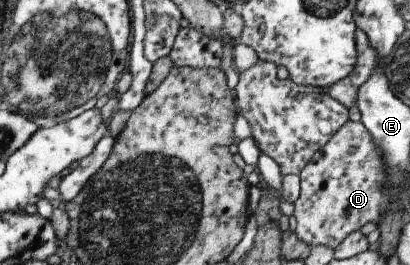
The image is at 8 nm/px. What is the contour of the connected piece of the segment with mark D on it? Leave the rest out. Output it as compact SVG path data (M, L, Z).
M348 120L342 124L336 133L314 156L310 162L302 168L299 176L299 196L294 204L293 216L296 220L294 234L300 242L304 242L309 248L324 246L335 249L350 232L360 231L360 227L367 222L376 223L380 210L384 203L382 196L382 158L372 142L370 134L360 122Z

